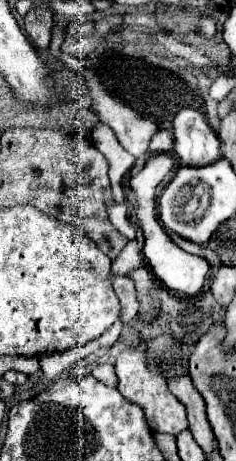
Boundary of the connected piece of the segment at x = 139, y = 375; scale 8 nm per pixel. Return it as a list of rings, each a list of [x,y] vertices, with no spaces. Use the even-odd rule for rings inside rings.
[[[139,350],[121,352],[115,362],[115,370],[117,370],[117,378],[119,378],[119,386],[117,386],[119,392],[133,404],[141,406],[145,420],[153,432],[165,432],[165,434],[177,436],[189,428],[185,406],[169,392],[167,380],[157,370],[145,366],[145,352],[139,352]]]

